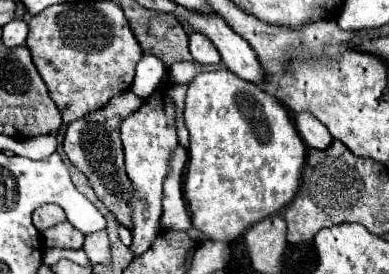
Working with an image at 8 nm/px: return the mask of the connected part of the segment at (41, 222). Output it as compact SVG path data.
M44 204L40 206L38 210L34 210L34 226L42 232L54 224L60 224L62 220L66 220L66 214L60 206L54 206L54 204Z

